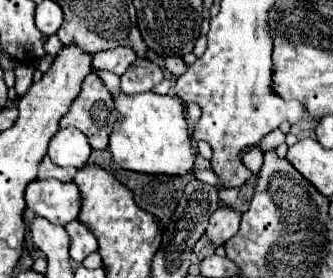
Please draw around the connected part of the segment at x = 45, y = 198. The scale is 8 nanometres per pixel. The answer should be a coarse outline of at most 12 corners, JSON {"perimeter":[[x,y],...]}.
{"perimeter":[[55,178],[27,184],[27,208],[59,226],[77,220],[77,186]]}

